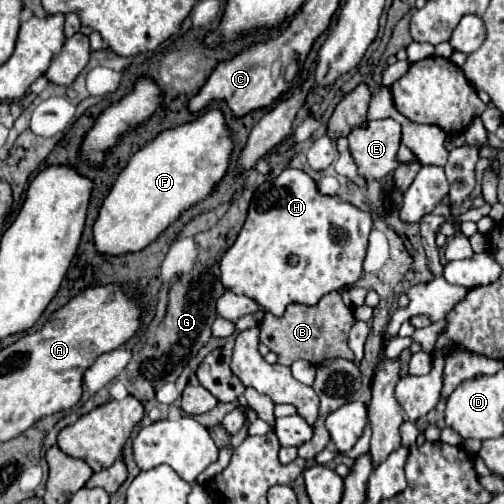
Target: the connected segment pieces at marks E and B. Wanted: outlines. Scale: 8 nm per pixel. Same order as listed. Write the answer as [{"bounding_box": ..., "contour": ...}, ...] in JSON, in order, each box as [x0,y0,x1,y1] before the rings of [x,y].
[{"bounding_box":[348,119,400,181],"contour":[[[378,119],[368,121],[366,129],[354,129],[348,135],[350,153],[364,181],[382,179],[400,165],[400,129],[394,119]]]},{"bounding_box":[260,291,356,367],"contour":[[[332,291],[324,295],[314,307],[294,303],[286,309],[282,317],[274,317],[272,313],[266,313],[264,321],[260,323],[260,341],[278,355],[280,365],[290,365],[296,359],[310,361],[316,367],[336,357],[344,357],[352,361],[354,355],[348,347],[348,333],[354,323],[356,323],[354,311],[344,305],[342,295],[338,291]]]}]

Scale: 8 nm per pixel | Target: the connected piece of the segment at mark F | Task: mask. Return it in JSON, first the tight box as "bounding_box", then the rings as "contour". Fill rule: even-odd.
{"bounding_box":[92,109,234,255],"contour":[[[208,109],[206,113],[198,113],[188,123],[158,133],[152,141],[148,141],[128,159],[126,167],[118,173],[110,193],[106,195],[92,229],[96,251],[104,255],[124,255],[124,253],[138,253],[146,249],[184,211],[188,211],[190,207],[194,207],[196,203],[204,201],[208,195],[214,193],[216,185],[228,173],[232,147],[234,147],[234,137],[220,109]]]}

